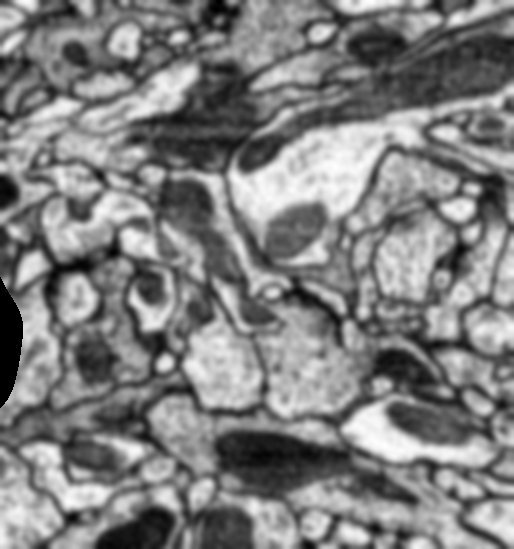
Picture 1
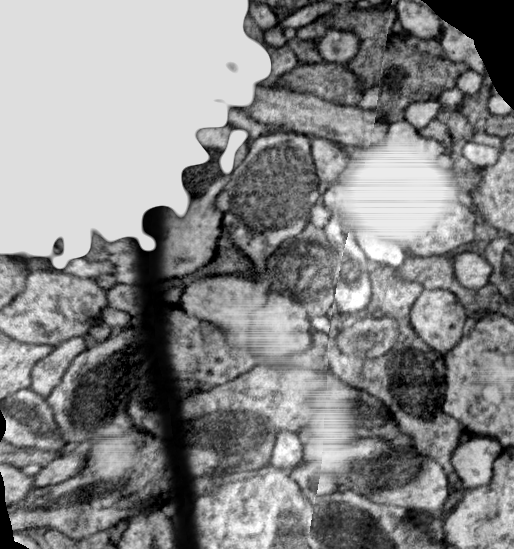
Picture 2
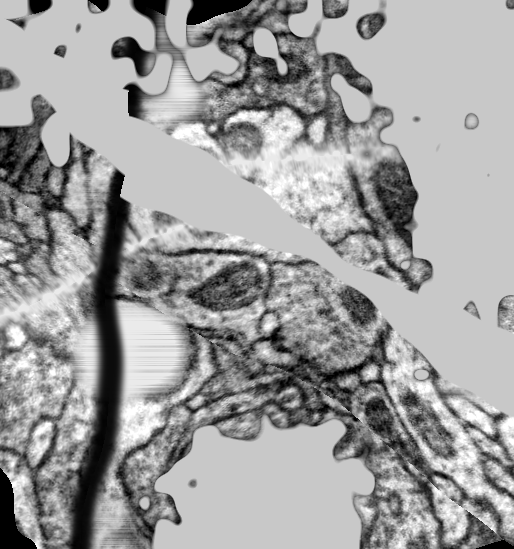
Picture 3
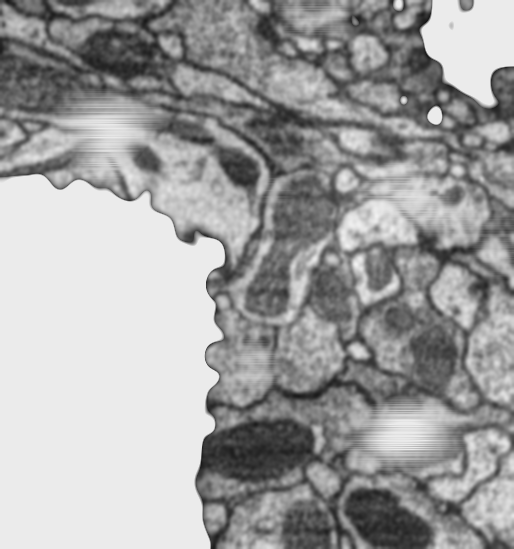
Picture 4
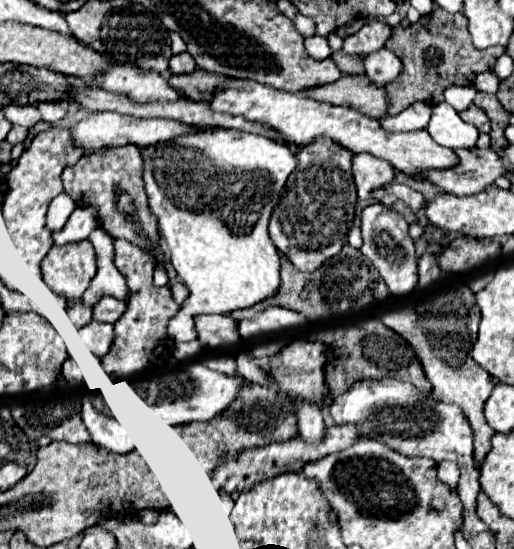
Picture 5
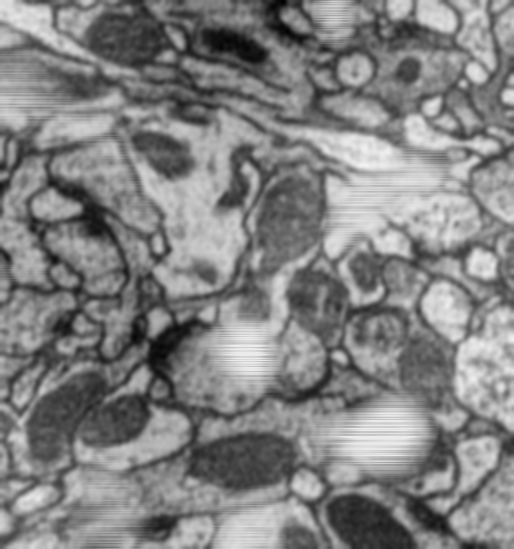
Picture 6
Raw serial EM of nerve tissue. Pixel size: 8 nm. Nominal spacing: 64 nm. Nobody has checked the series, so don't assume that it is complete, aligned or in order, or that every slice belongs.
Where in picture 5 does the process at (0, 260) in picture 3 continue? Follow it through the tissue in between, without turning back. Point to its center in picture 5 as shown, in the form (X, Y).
(380, 66)

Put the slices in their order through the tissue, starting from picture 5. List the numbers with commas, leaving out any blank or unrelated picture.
5, 2, 6, 4, 1, 3

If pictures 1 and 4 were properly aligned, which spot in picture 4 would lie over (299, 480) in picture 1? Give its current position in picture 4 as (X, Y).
(232, 471)

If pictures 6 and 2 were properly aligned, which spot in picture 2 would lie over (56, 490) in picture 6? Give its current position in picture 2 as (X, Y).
(98, 456)

